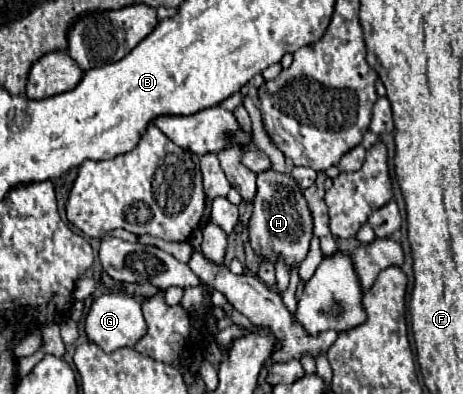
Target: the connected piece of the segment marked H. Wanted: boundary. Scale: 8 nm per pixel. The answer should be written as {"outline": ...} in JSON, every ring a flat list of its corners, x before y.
{"outline":[[266,170,258,174,258,192,254,200,254,214,250,220,250,244,256,254,276,260,278,254,284,256,288,266,298,266,308,252,308,244,312,238,312,216,308,204,294,182,292,176,278,174,274,170]]}

